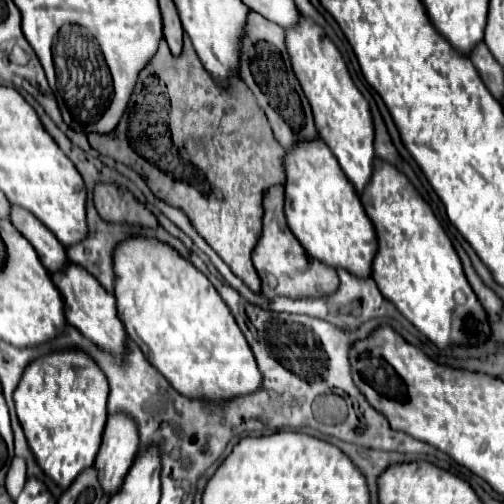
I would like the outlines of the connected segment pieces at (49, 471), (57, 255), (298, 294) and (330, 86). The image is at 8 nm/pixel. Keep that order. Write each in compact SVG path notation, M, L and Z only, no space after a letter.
M55 352L29 364L29 370L25 370L25 376L21 378L13 394L17 418L23 426L25 438L29 442L31 452L35 454L37 464L63 490L67 490L83 470L95 464L95 456L99 452L103 428L107 422L107 392L109 392L109 386L107 386L105 374L87 354Z
M13 208L11 222L33 244L33 248L41 258L41 264L45 264L49 272L55 274L67 268L69 258L67 258L65 246L53 236L53 232L49 232L49 228L45 228L45 224L41 224L35 216L29 216L25 208Z
M273 186L265 194L265 216L263 216L263 232L261 240L257 242L257 248L253 250L253 266L263 280L263 294L269 302L277 296L287 296L293 300L301 298L323 298L331 296L339 288L339 278L333 268L325 268L325 264L317 264L317 260L309 260L305 256L305 250L301 248L299 240L293 236L293 232L287 226L285 212L283 212L283 200L285 190L283 186Z
M301 16L301 24L287 32L287 44L289 44L289 56L293 60L293 70L297 72L297 80L301 80L305 96L309 96L309 104L317 120L317 132L321 140L329 146L337 162L341 164L349 182L361 194L373 176L373 166L377 158L375 128L369 104L353 84L337 46L325 36L321 26Z

